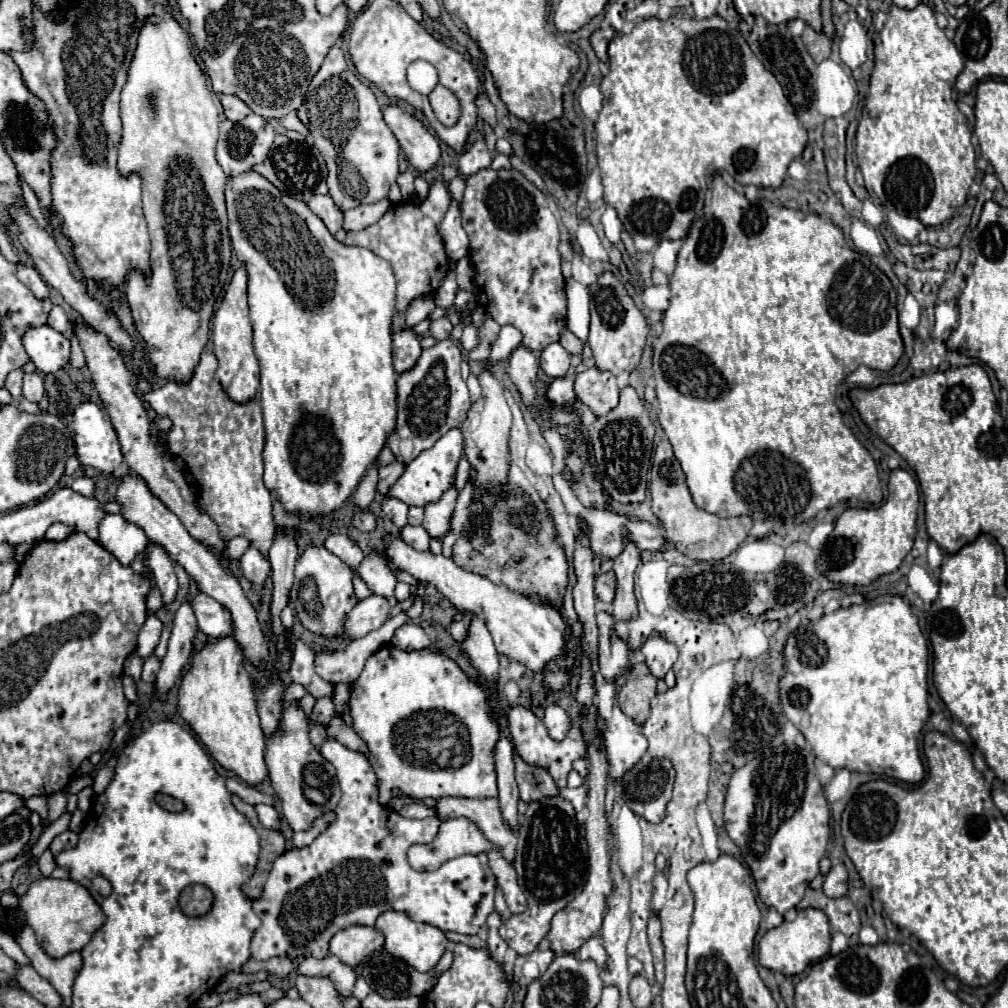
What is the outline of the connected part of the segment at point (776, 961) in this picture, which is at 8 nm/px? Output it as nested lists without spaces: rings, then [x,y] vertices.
[[[803,908],[803,910],[797,910],[795,920],[791,922],[783,920],[783,924],[765,932],[765,936],[759,942],[759,962],[761,966],[773,972],[781,972],[785,976],[799,974],[809,964],[817,962],[829,952],[829,942],[831,942],[831,932],[829,932],[827,916],[817,908]]]

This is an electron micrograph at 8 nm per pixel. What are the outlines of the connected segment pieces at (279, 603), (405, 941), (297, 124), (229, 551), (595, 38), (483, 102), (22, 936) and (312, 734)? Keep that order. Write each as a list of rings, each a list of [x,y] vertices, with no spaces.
[[[285,536],[285,538],[277,538],[269,550],[269,560],[271,560],[271,568],[273,568],[273,598],[271,598],[271,622],[273,622],[273,634],[275,638],[285,632],[287,628],[281,626],[281,622],[277,620],[281,608],[287,606],[287,596],[293,584],[293,568],[297,562],[297,544],[293,536]]]
[[[383,912],[375,922],[375,930],[379,930],[385,936],[383,948],[385,948],[387,954],[401,958],[403,962],[407,962],[409,966],[413,966],[419,972],[429,972],[431,968],[435,968],[435,964],[439,962],[439,958],[443,956],[443,952],[449,944],[445,934],[439,928],[413,922],[401,912]]]
[[[295,112],[283,116],[283,118],[281,118],[281,124],[283,124],[287,130],[297,130],[297,132],[301,132],[301,134],[307,134],[307,128],[301,124],[301,120],[297,118]]]
[[[237,536],[237,538],[231,538],[227,542],[227,548],[225,548],[225,554],[231,558],[231,560],[239,560],[243,556],[243,552],[247,550],[249,546],[249,540],[245,540],[243,536]]]
[[[605,26],[605,28],[595,30],[589,38],[589,42],[591,42],[591,46],[593,46],[593,50],[601,62],[607,62],[607,44],[613,36],[615,36],[615,30],[611,26]]]
[[[477,94],[475,96],[475,106],[477,106],[477,112],[479,112],[479,118],[483,118],[487,124],[495,126],[495,106],[489,102],[487,94]]]
[[[23,926],[17,932],[17,942],[19,942],[21,950],[25,952],[25,956],[31,960],[37,974],[41,978],[49,980],[49,984],[53,984],[53,988],[59,992],[59,996],[63,998],[63,1006],[71,1006],[73,976],[77,974],[77,966],[81,968],[81,954],[73,952],[63,958],[47,956],[43,952],[43,948],[37,944],[35,932],[29,926]]]
[[[311,726],[311,728],[309,728],[309,738],[311,738],[313,746],[319,750],[321,744],[327,740],[327,732],[325,732],[323,726]]]

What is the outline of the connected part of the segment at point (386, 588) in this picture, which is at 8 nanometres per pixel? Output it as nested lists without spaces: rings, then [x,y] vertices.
[[[371,550],[369,554],[365,554],[363,562],[357,566],[357,572],[367,582],[369,590],[373,594],[379,594],[385,598],[393,596],[397,580],[393,576],[393,568],[391,568],[389,560],[381,552]]]

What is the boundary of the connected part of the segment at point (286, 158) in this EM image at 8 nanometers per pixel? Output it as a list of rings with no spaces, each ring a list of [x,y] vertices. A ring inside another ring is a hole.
[[[277,136],[273,142],[273,148],[269,152],[269,158],[261,164],[255,164],[253,170],[257,174],[261,174],[263,178],[267,178],[271,184],[275,184],[283,194],[287,194],[295,200],[307,202],[317,192],[327,194],[327,184],[325,184],[327,168],[325,168],[323,156],[315,148],[311,148],[309,144],[291,142],[287,136]]]

